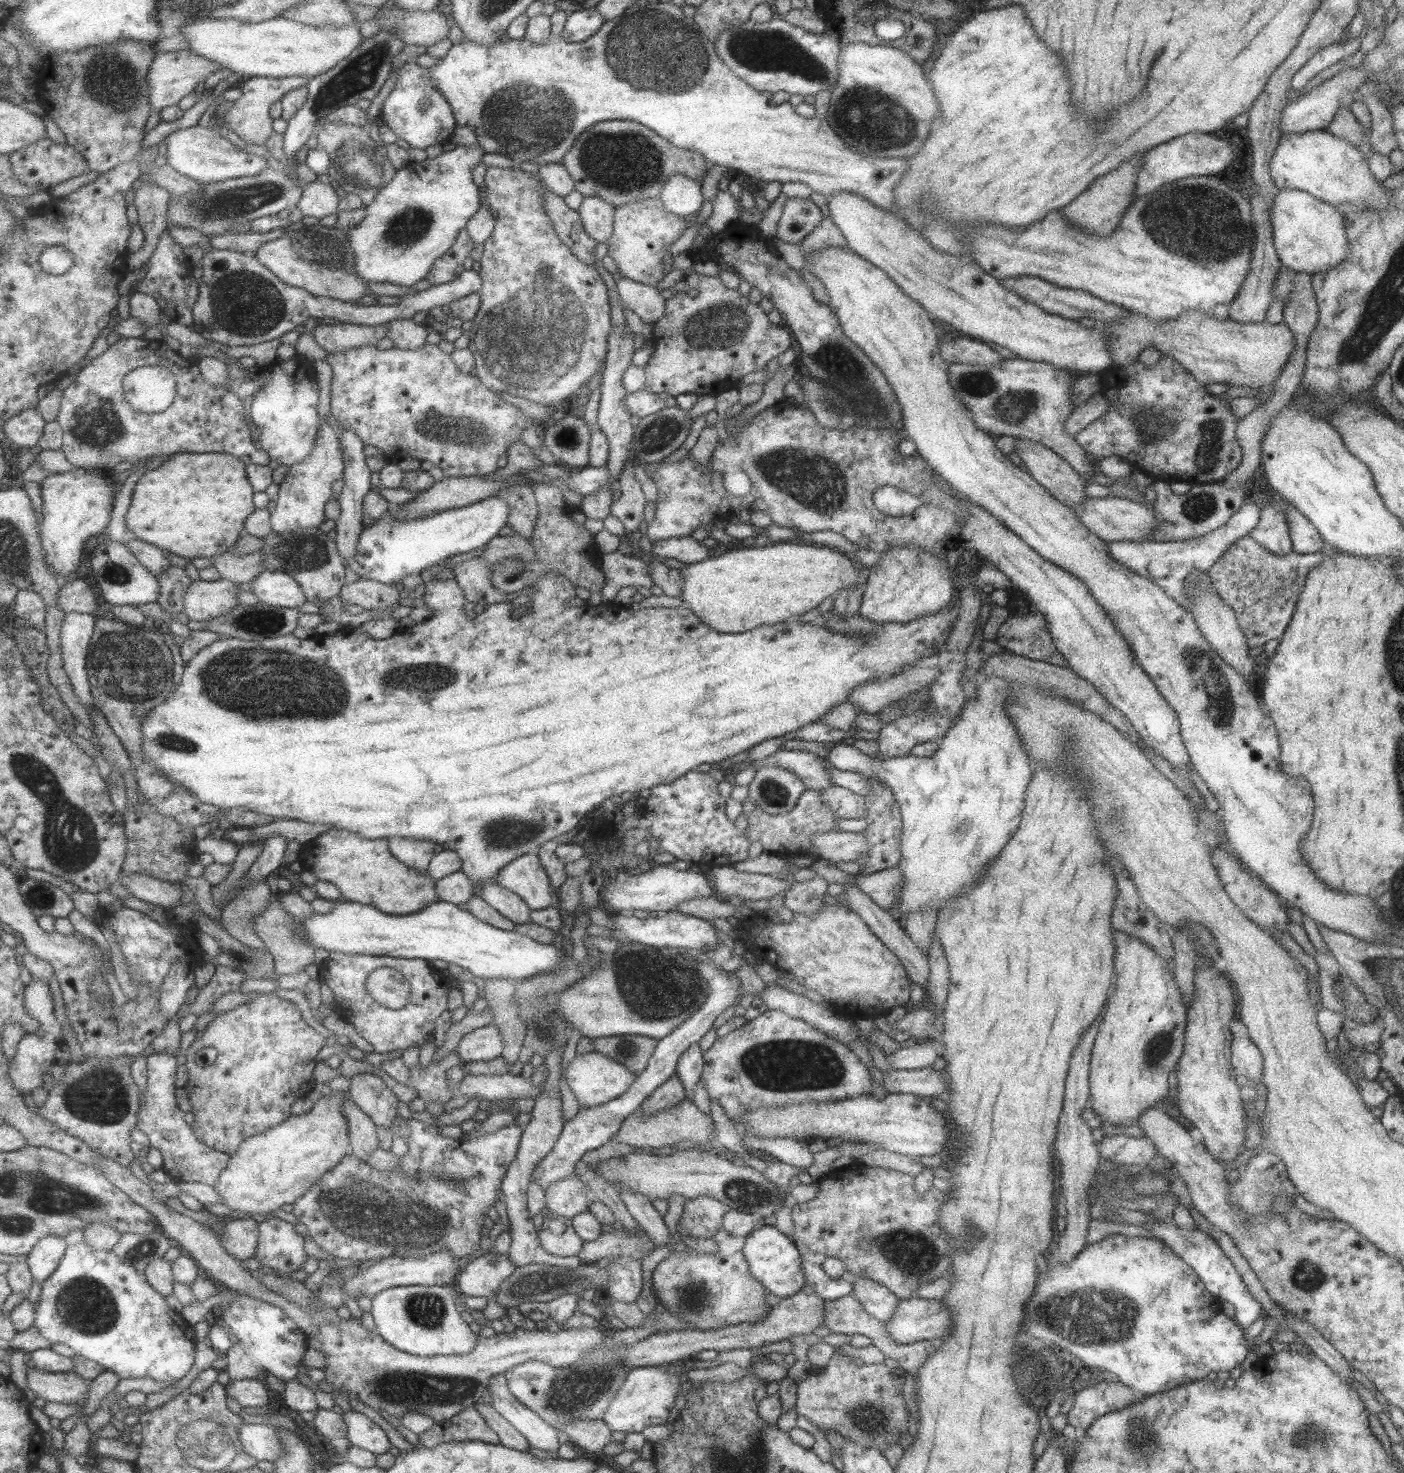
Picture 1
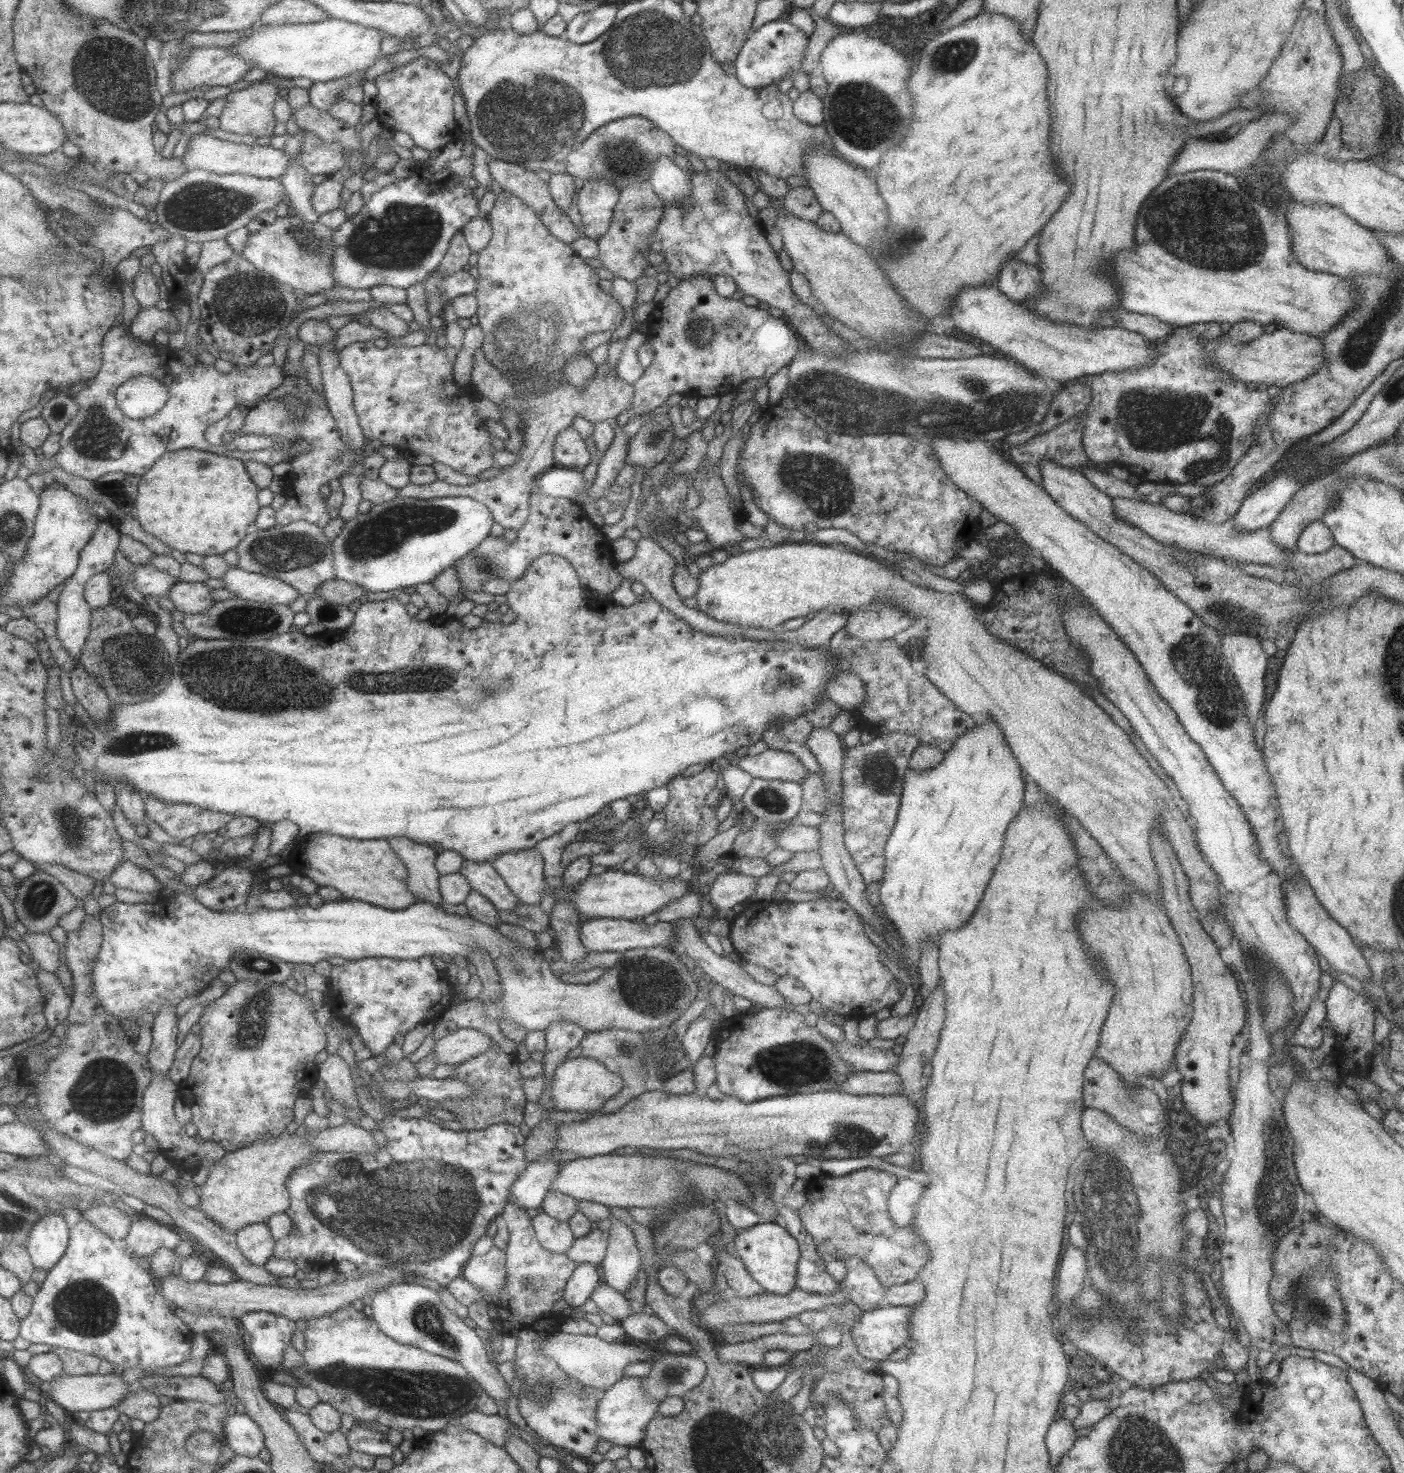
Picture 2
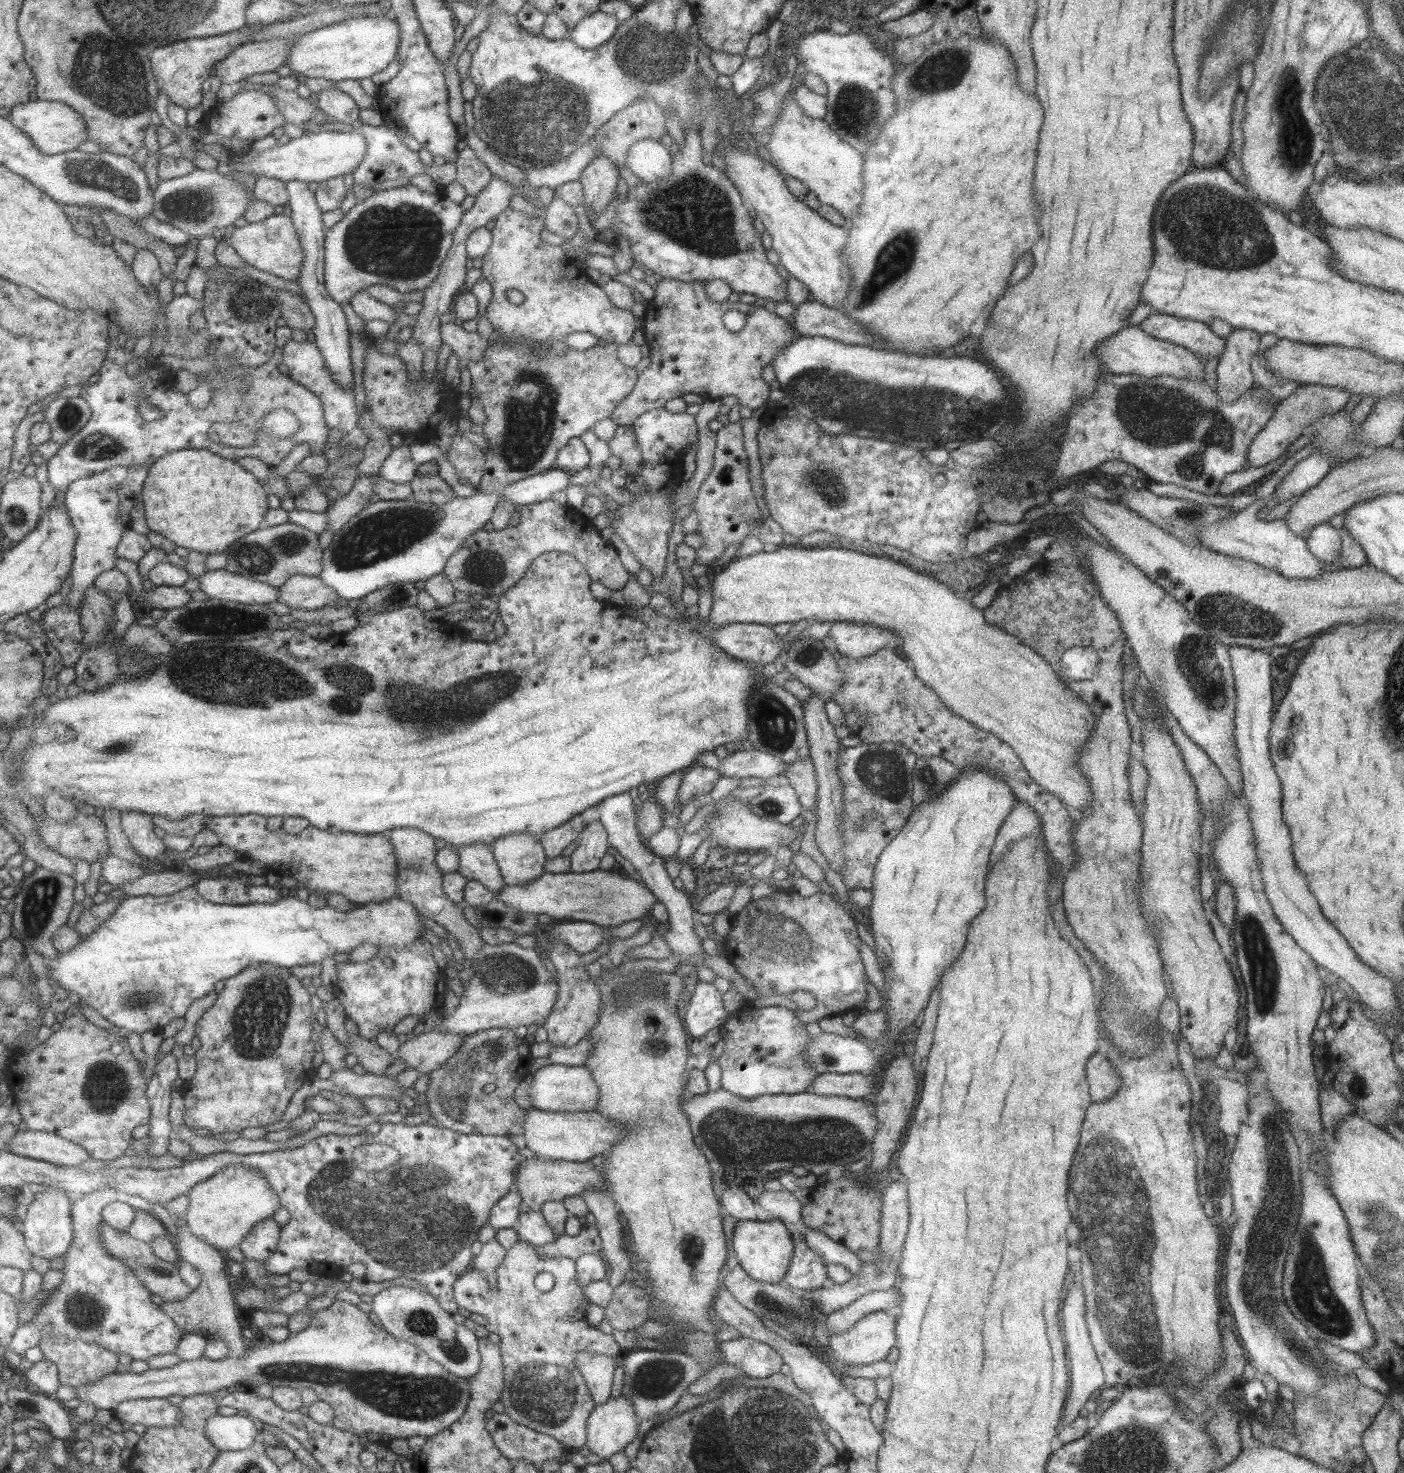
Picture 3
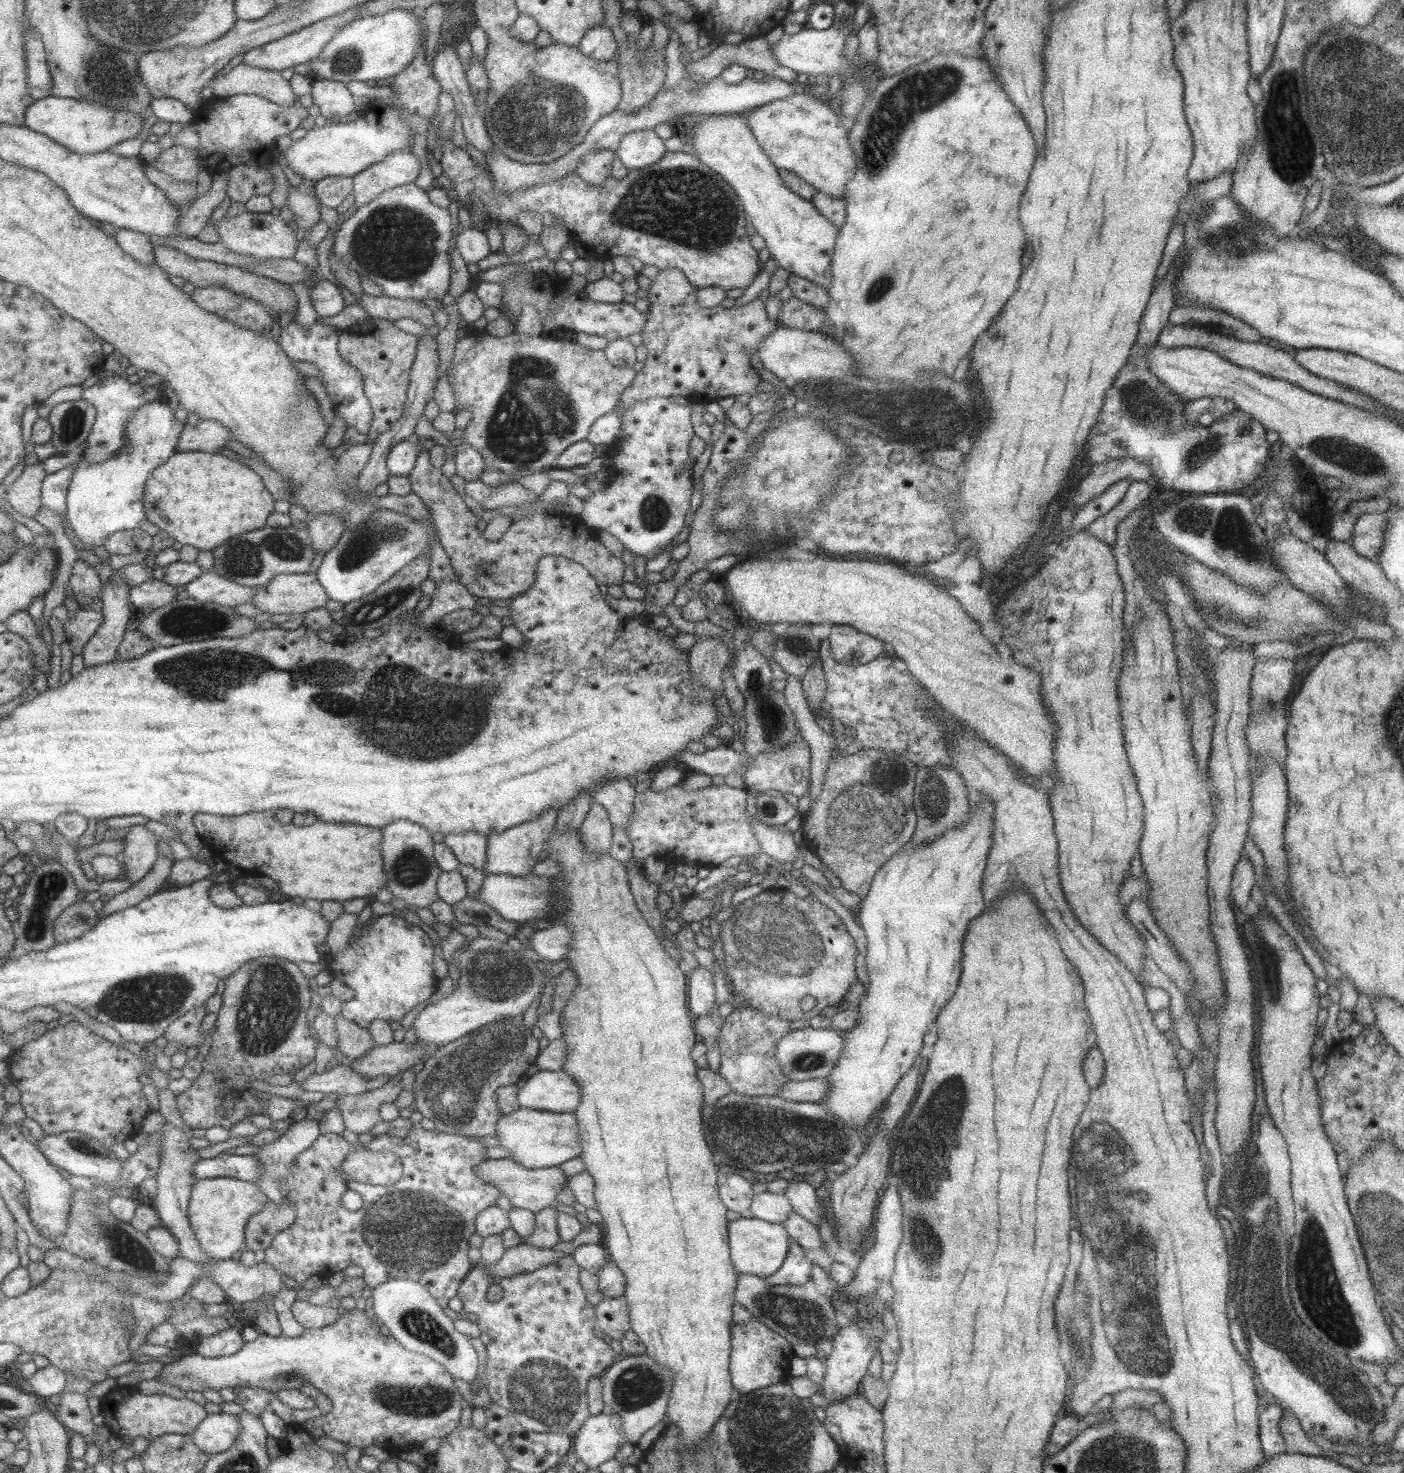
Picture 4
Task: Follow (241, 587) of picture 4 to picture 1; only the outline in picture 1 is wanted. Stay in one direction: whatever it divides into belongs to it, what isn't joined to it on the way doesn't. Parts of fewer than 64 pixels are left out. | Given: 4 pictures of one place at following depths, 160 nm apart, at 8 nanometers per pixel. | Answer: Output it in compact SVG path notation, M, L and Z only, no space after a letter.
M280 570L263 571L254 580L252 592L259 600L271 606L299 608L306 601L306 595L295 577Z

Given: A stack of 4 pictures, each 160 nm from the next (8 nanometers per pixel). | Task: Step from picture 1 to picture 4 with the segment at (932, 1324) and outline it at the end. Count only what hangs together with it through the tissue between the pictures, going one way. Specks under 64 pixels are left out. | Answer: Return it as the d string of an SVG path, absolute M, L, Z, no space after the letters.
M873 1317L868 1320L868 1323L868 1328L849 1323L832 1336L831 1353L822 1357L826 1371L819 1386L821 1394L828 1403L859 1393L860 1380L866 1375L873 1355L878 1352L879 1344L882 1344L878 1333L884 1330L884 1323L880 1317Z

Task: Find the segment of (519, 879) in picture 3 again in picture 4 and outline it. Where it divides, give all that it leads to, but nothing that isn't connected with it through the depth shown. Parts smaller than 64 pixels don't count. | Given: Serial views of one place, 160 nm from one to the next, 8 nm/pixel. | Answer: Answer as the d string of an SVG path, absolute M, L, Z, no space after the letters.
M547 807L539 817L527 822L512 826L499 834L490 834L486 837L486 862L483 871L488 874L503 874L523 877L531 873L537 858L544 850L548 834L552 832L558 814L557 807Z

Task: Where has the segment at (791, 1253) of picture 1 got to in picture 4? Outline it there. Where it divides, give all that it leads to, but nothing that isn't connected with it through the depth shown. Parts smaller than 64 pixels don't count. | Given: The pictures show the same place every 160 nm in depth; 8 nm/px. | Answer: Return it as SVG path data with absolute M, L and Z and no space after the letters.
M747 1215L733 1220L733 1222L728 1222L727 1238L730 1259L735 1272L737 1274L750 1274L761 1279L772 1276L779 1270L787 1257L791 1242L781 1224L765 1222Z

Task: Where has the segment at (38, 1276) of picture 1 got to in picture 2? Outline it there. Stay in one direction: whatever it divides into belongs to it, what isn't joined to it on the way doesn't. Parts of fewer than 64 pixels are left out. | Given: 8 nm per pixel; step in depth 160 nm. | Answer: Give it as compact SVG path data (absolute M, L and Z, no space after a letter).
M61 1215L41 1218L31 1231L26 1248L36 1269L51 1271L65 1256L70 1246L71 1229Z

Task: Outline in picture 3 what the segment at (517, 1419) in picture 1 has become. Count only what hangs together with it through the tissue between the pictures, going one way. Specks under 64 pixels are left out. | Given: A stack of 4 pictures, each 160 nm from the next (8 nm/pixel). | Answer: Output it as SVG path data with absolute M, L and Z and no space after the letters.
M403 1286L383 1288L371 1298L371 1316L392 1337L418 1346L428 1358L443 1366L447 1372L467 1379L479 1372L481 1367L478 1338L471 1330L459 1326L452 1313L439 1307L437 1300L425 1290Z

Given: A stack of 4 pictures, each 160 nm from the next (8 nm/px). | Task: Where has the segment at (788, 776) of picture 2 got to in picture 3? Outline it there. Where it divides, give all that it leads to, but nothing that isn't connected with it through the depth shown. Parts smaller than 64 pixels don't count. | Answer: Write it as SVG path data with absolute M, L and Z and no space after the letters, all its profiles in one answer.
M731 747L729 754L721 760L717 774L720 777L735 779L753 778L758 781L771 778L781 778L787 763L781 762L777 756L761 750L747 750Z

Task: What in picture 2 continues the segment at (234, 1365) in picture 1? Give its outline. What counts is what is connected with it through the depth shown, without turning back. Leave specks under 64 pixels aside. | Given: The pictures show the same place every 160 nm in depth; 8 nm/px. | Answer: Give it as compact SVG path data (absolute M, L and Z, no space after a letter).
M250 1312L239 1323L248 1338L255 1361L278 1372L284 1364L285 1351L293 1345L296 1327L300 1324L281 1314Z

